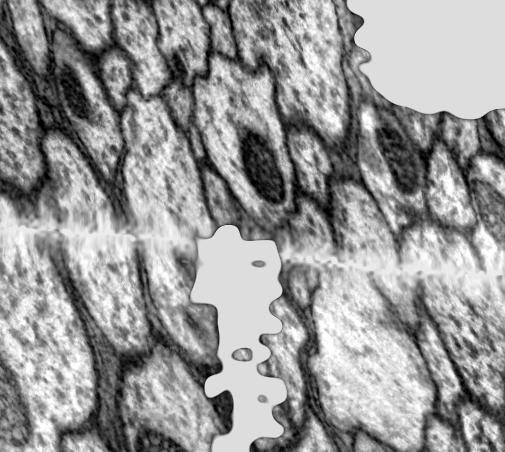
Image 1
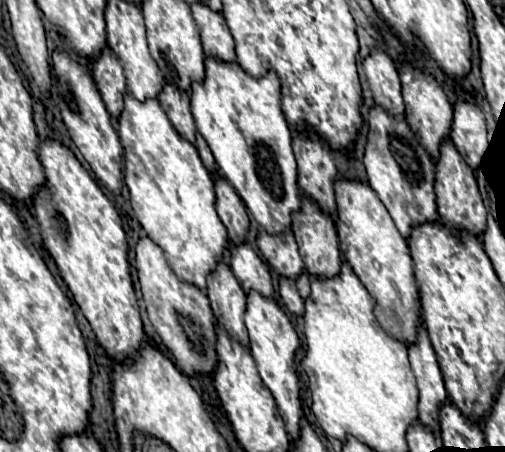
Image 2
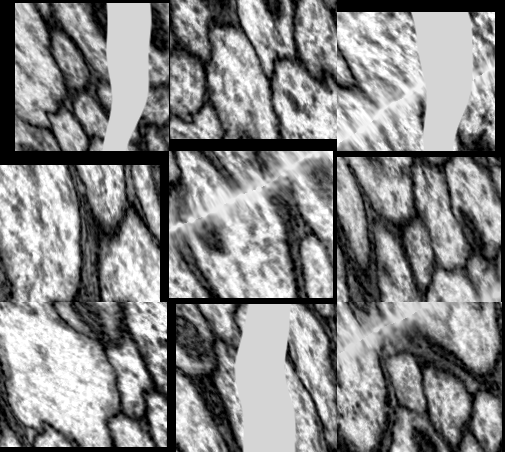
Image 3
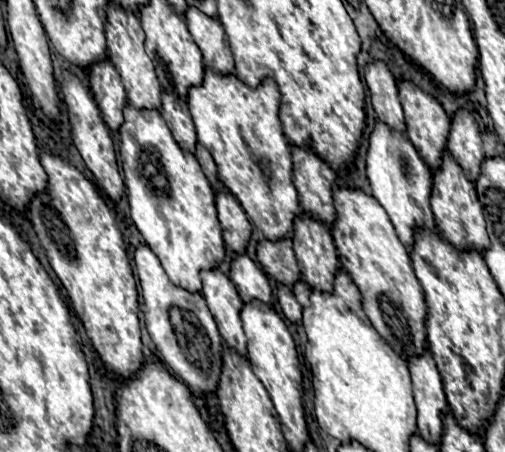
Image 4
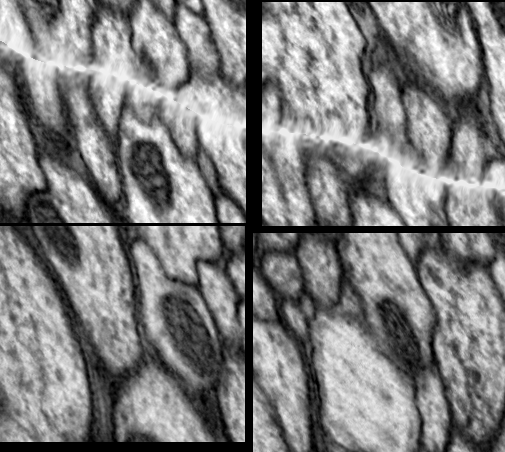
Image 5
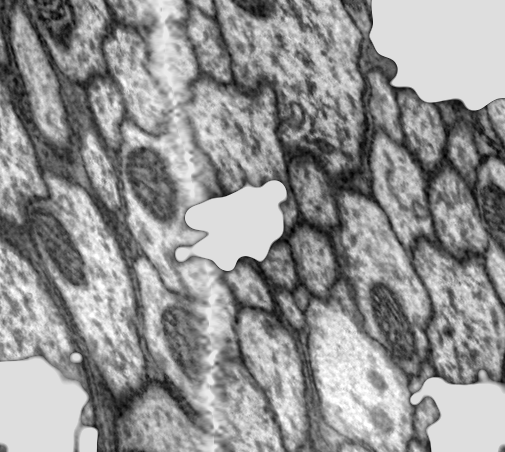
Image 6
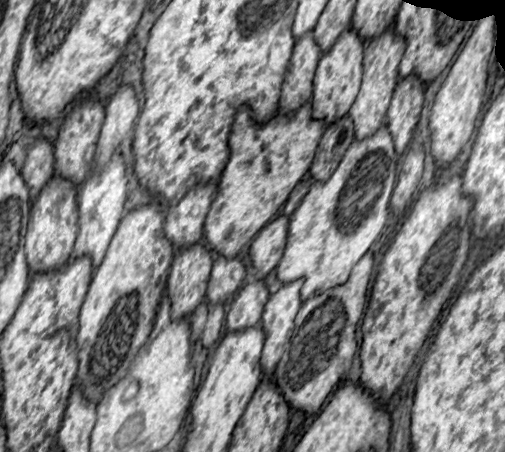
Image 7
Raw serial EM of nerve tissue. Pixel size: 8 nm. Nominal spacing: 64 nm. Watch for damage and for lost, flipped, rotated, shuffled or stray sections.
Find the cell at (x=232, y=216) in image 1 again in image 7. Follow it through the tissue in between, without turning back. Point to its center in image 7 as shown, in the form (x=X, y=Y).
(x=266, y=248)

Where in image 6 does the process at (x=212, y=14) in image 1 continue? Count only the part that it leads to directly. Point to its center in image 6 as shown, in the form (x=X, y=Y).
(x=215, y=61)

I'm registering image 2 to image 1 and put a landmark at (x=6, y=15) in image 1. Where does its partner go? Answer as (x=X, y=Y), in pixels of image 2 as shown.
(x=5, y=11)

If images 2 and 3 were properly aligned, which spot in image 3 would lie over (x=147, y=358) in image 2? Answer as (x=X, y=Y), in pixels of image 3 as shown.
(x=128, y=217)

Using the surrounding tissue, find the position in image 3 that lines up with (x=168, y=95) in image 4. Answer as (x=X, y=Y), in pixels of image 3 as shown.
(x=475, y=261)

